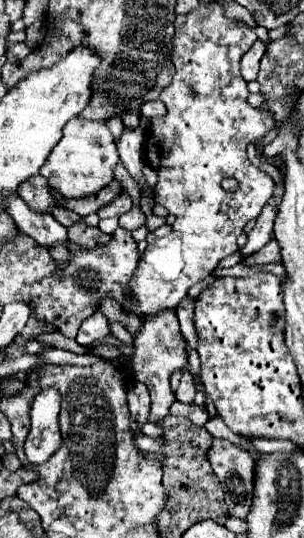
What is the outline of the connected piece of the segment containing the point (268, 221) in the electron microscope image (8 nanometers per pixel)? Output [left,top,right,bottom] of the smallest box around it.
[240,187,282,259]

